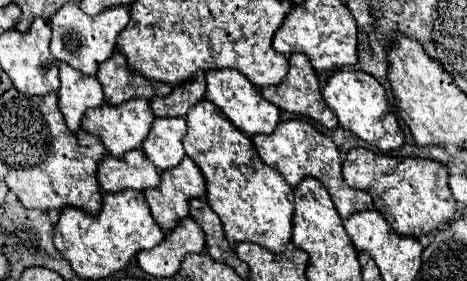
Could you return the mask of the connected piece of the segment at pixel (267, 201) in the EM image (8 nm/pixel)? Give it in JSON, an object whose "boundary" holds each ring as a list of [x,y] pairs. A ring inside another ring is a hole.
{"boundary":[[[207,99],[199,101],[189,113],[187,133],[183,137],[185,153],[197,163],[205,177],[205,199],[223,223],[229,243],[253,241],[273,253],[283,253],[291,241],[291,215],[293,215],[293,189],[277,173],[265,165],[245,133],[237,131],[233,123]]]}

